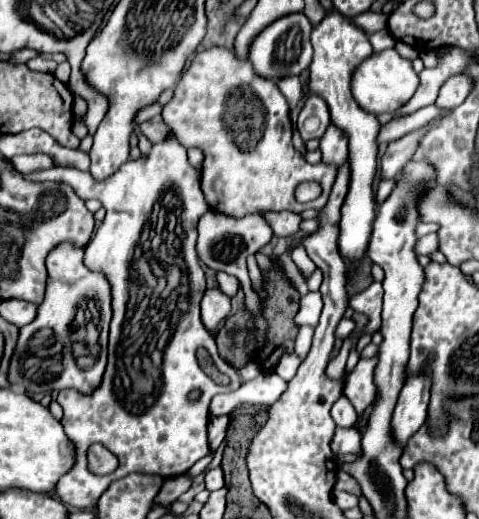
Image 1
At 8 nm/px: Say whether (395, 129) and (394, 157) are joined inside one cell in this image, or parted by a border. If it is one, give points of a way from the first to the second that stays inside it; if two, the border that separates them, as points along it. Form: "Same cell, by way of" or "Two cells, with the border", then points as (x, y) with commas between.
Two cells, with the border (390, 143), (402, 138), (405, 134), (409, 134), (409, 132), (414, 132), (423, 126), (429, 125)

